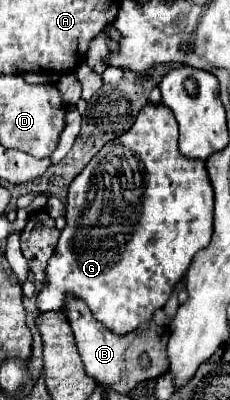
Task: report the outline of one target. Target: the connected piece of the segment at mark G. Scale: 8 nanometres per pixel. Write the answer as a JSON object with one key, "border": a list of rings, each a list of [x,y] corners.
{"border":[[[148,104],[144,106],[144,110],[140,110],[140,114],[136,114],[136,120],[132,124],[132,128],[128,132],[124,132],[120,138],[114,138],[112,142],[108,142],[90,162],[88,166],[72,180],[70,188],[68,188],[68,198],[66,198],[66,228],[60,234],[58,246],[54,256],[48,262],[48,284],[38,292],[38,312],[50,312],[50,310],[64,310],[64,298],[66,294],[74,294],[78,298],[82,298],[92,314],[96,316],[96,320],[100,320],[106,328],[110,328],[116,334],[128,334],[132,330],[136,330],[142,322],[152,318],[152,312],[162,308],[170,296],[170,292],[174,290],[174,284],[180,282],[194,258],[194,254],[202,248],[208,246],[210,236],[212,236],[212,208],[214,206],[214,192],[212,192],[212,184],[206,172],[206,164],[200,160],[190,160],[184,158],[178,150],[178,126],[176,126],[176,118],[172,114],[172,110],[168,110],[168,106],[164,104]]]}

